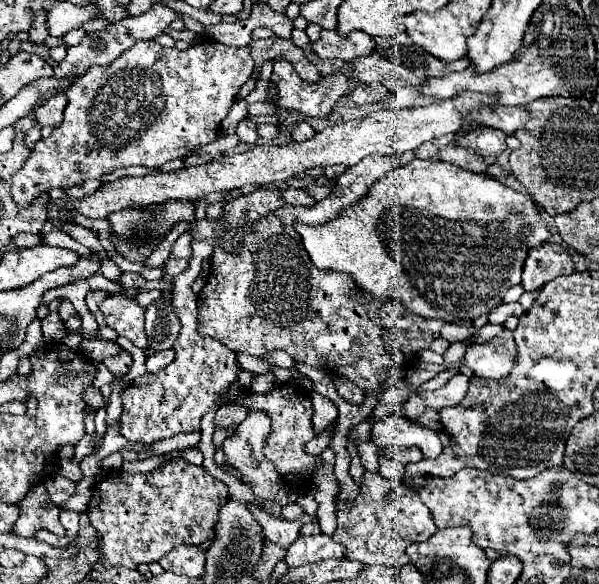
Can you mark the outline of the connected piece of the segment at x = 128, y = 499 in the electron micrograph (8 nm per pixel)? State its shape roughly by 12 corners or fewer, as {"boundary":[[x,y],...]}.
{"boundary":[[174,458],[114,470],[86,510],[92,568],[158,562],[212,538],[226,484]]}

